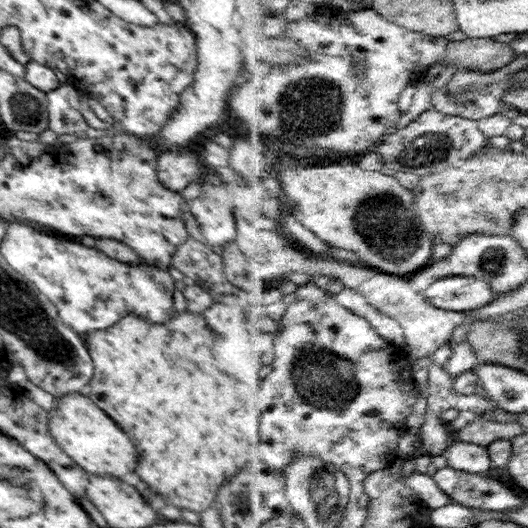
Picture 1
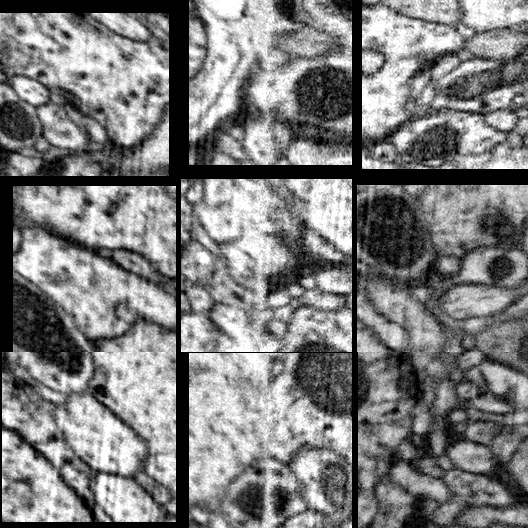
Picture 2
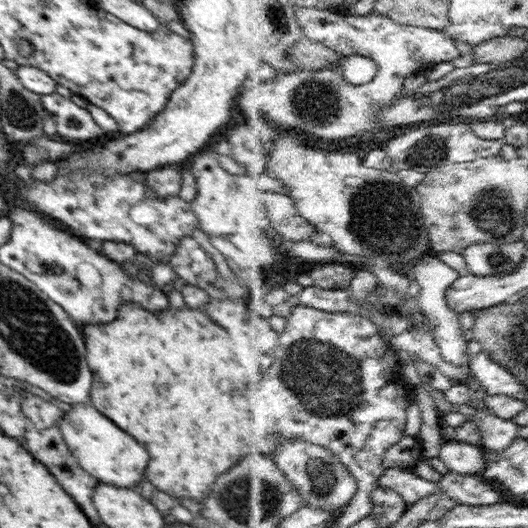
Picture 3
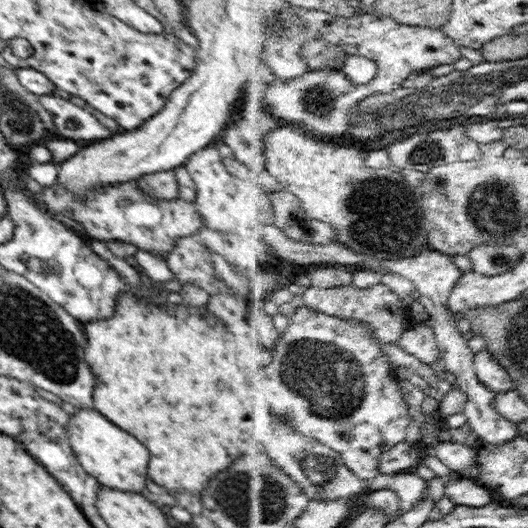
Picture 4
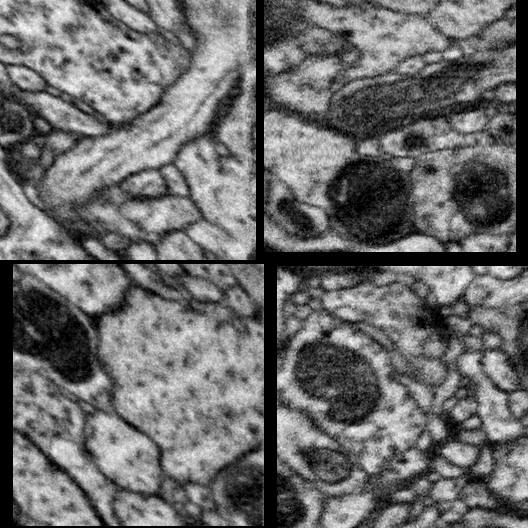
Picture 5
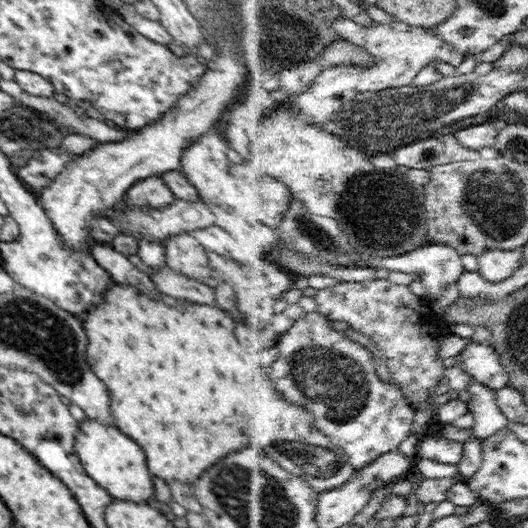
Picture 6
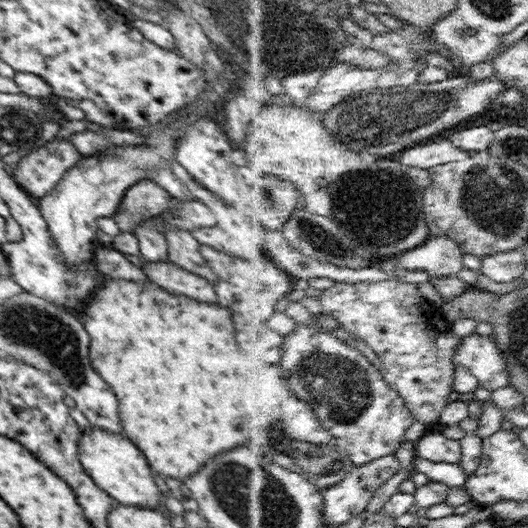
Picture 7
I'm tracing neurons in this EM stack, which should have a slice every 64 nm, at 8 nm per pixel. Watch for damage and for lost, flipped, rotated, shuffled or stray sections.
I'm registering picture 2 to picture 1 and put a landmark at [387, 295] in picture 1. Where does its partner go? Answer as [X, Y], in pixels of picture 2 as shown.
[392, 303]

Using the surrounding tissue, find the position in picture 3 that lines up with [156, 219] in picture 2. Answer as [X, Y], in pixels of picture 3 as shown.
[144, 209]

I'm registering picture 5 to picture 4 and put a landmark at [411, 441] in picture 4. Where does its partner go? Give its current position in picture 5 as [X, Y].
[423, 443]

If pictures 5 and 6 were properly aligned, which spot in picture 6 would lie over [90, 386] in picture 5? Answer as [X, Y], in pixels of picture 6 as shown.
[78, 389]

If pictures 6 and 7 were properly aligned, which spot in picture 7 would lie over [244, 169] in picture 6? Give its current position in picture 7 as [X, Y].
[244, 169]

